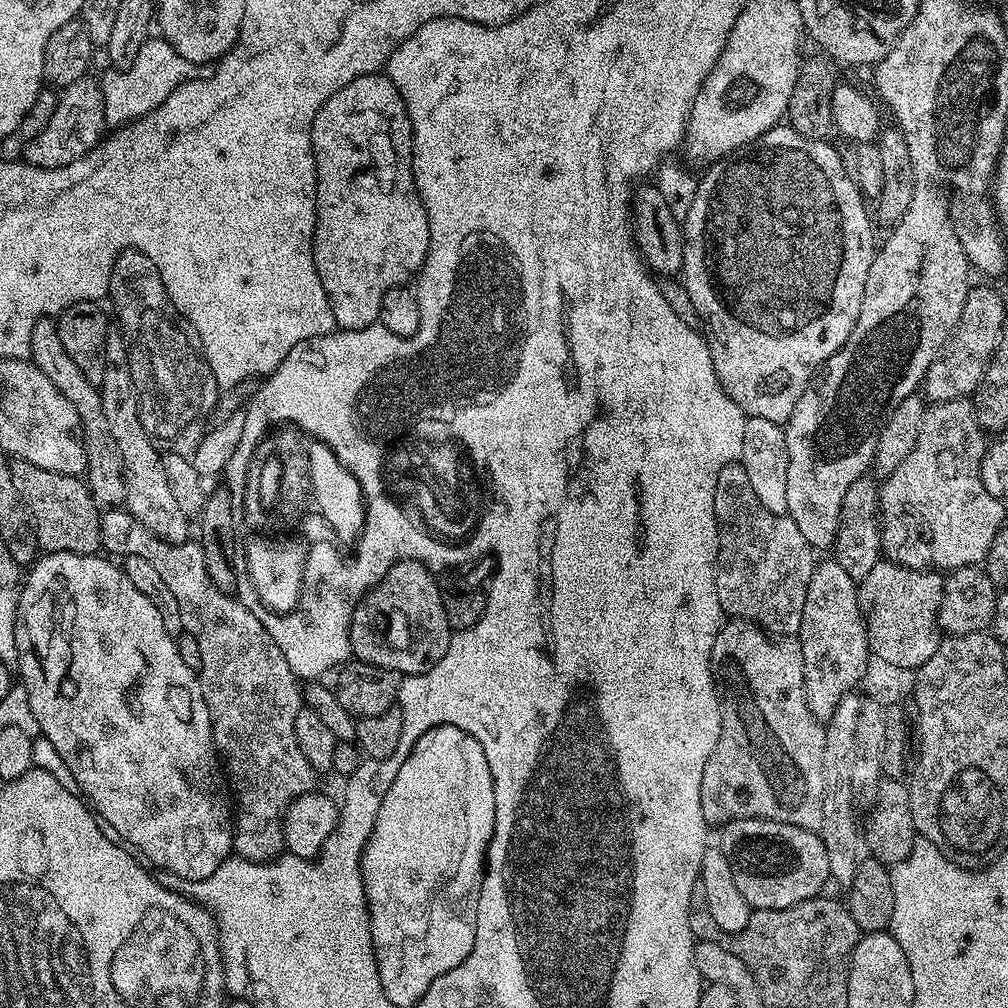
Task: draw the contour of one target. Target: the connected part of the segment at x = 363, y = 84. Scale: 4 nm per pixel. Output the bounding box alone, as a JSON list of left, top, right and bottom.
[312,75,430,332]

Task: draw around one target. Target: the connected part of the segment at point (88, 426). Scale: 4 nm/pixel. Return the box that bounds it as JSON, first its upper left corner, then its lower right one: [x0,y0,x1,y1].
[30,318,126,506]

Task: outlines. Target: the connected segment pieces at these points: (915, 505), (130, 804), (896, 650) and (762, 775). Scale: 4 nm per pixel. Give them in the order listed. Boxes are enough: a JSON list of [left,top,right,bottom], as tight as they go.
[[880,399,1006,569],[14,552,234,881],[856,558,944,669],[702,619,825,833]]

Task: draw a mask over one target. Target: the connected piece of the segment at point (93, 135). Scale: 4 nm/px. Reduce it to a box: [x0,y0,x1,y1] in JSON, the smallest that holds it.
[23,78,105,168]

